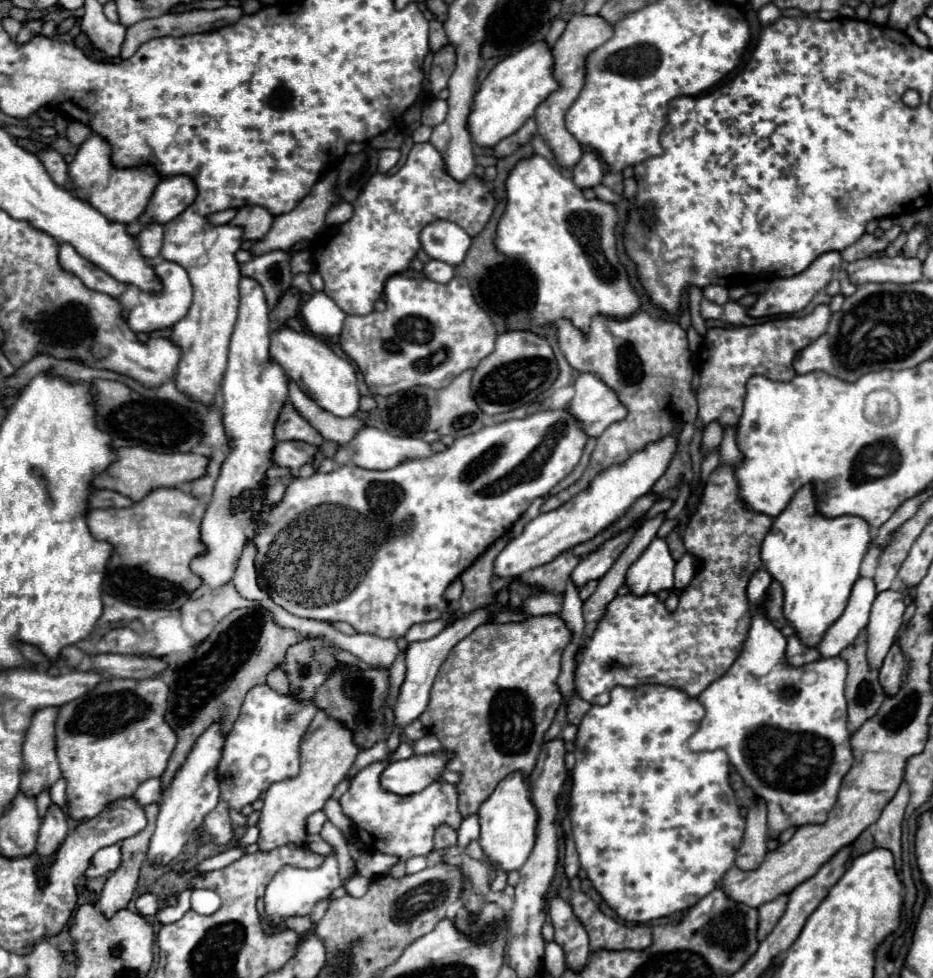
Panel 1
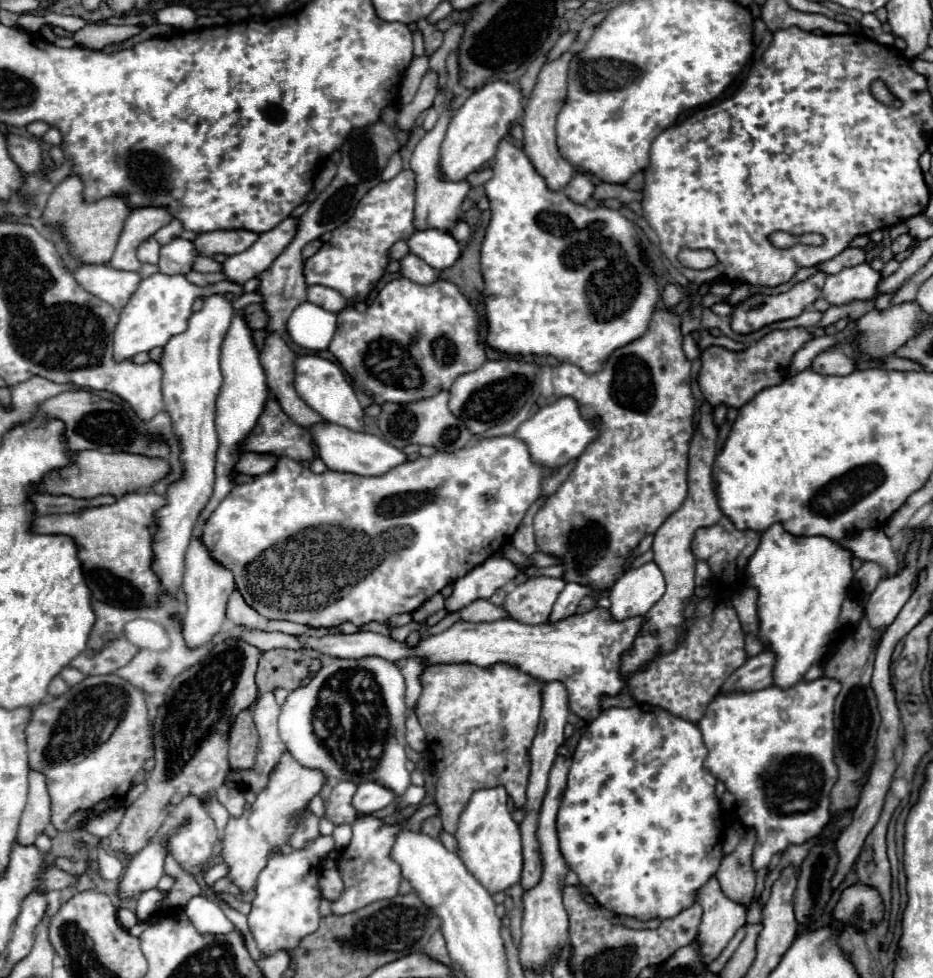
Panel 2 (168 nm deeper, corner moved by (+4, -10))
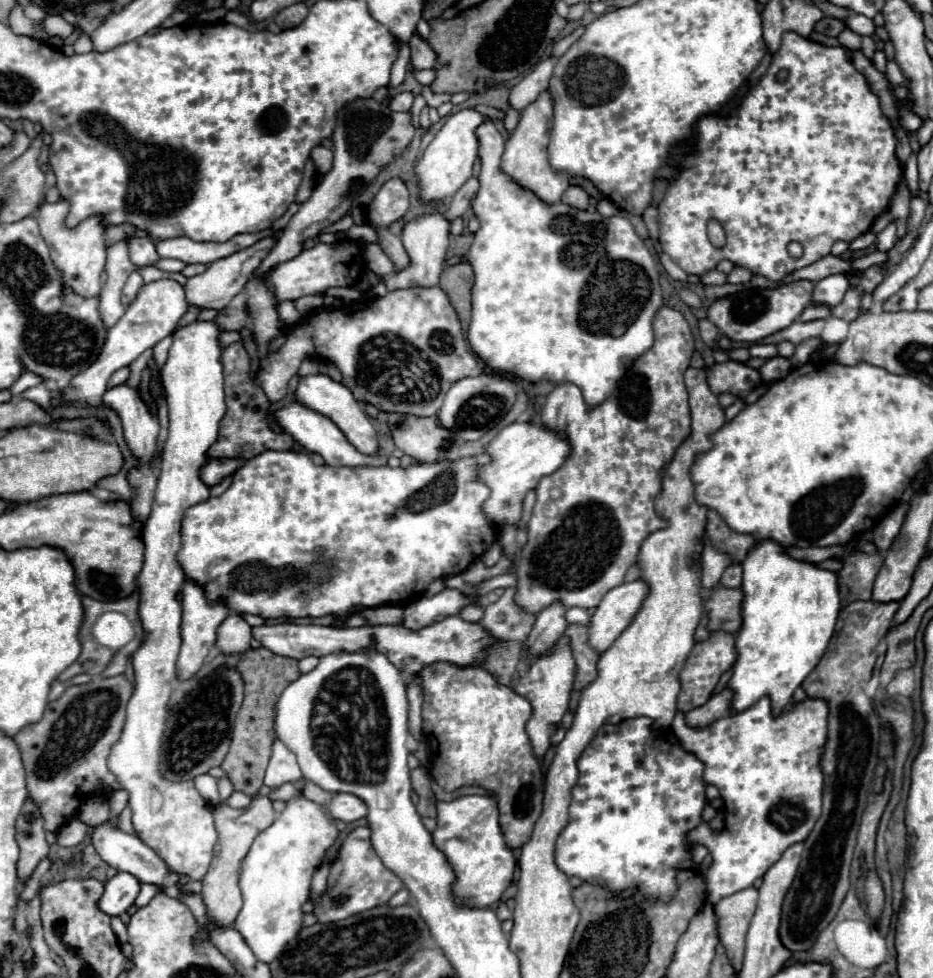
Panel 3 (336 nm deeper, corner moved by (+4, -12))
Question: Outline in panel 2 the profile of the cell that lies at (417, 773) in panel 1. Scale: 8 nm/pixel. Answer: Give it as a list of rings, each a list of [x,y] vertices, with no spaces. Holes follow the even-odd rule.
[[[365,782],[357,786],[357,792],[353,794],[353,808],[361,814],[373,814],[385,806],[389,806],[393,802],[393,794],[391,790],[387,790],[385,786],[379,786],[375,782]]]

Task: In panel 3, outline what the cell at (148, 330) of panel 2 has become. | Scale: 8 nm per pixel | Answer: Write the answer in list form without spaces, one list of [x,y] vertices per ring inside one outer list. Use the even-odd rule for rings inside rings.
[[[161,278],[155,282],[143,284],[141,290],[137,292],[137,298],[129,304],[129,308],[121,316],[121,320],[113,328],[109,328],[109,334],[107,334],[107,340],[105,340],[105,346],[103,346],[99,358],[87,370],[83,370],[81,374],[77,374],[71,380],[71,388],[67,386],[63,390],[61,400],[69,400],[69,402],[75,402],[81,406],[85,406],[85,404],[99,406],[101,396],[107,390],[107,382],[109,382],[111,374],[123,366],[129,366],[147,348],[153,348],[159,340],[173,334],[175,328],[179,326],[179,320],[187,312],[187,308],[189,308],[189,304],[185,298],[185,290],[179,282],[175,282],[171,278]]]

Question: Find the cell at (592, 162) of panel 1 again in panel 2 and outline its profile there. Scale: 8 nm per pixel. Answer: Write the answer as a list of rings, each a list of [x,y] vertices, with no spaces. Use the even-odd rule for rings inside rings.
[[[575,174],[563,192],[567,194],[567,198],[571,198],[571,202],[585,204],[593,194],[593,184],[585,174]]]

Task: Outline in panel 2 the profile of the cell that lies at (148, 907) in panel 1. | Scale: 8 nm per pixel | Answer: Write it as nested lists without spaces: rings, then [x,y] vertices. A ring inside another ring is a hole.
[[[119,908],[119,912],[117,912],[117,920],[119,920],[119,924],[121,924],[125,930],[129,930],[131,926],[137,924],[137,916],[135,916],[135,912],[131,912],[131,910],[127,910],[127,908]]]

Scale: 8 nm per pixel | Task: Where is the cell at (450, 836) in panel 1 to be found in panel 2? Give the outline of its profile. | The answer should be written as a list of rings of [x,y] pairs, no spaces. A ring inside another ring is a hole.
[[[437,814],[431,816],[431,818],[427,818],[427,820],[423,822],[423,826],[421,826],[421,832],[423,832],[423,834],[429,834],[429,836],[433,836],[433,838],[437,838],[439,832],[441,832],[441,818],[439,818]]]

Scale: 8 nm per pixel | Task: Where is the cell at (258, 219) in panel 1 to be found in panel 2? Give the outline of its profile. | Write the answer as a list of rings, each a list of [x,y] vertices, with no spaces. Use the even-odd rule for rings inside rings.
[[[215,230],[199,234],[193,244],[201,256],[215,256],[215,254],[231,256],[247,250],[257,238],[259,234],[249,230]]]

